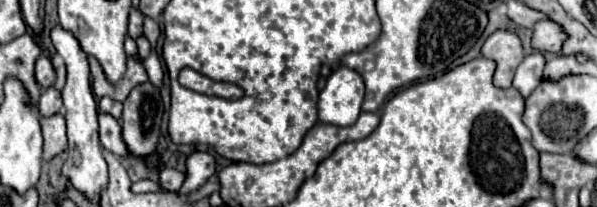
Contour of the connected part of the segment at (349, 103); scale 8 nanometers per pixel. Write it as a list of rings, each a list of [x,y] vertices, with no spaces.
[[[339,67],[319,95],[319,121],[339,127],[353,125],[361,113],[363,95],[365,83],[361,75],[349,67]]]

